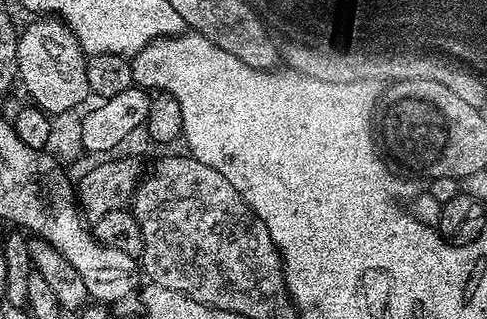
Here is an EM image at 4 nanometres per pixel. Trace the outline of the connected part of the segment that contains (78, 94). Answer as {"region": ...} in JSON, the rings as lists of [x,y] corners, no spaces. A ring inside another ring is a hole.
{"region":[[[39,17],[36,23],[19,31],[17,45],[18,82],[23,83],[32,104],[51,117],[63,115],[78,103],[89,99],[89,77],[87,59],[82,45],[67,24],[58,17]]]}

